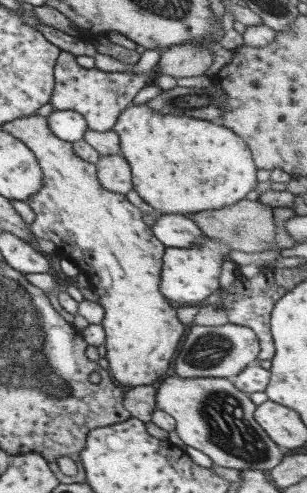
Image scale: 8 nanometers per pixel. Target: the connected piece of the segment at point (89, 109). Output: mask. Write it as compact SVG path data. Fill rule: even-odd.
M61 51L56 59L52 75L54 88L50 96L50 104L54 110L78 112L85 120L89 130L105 132L114 128L119 113L133 100L133 96L145 86L149 74L136 75L122 72L103 72L95 69L85 70L76 64L69 52Z

